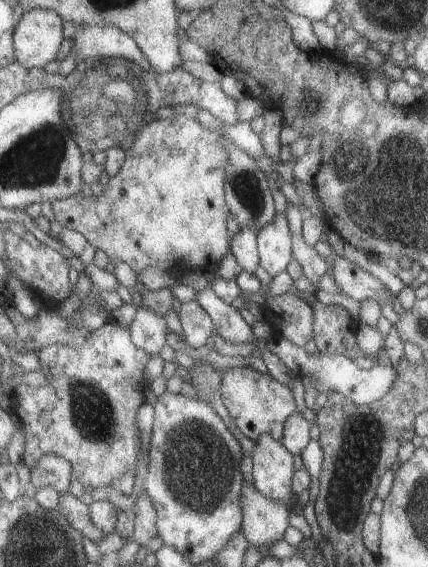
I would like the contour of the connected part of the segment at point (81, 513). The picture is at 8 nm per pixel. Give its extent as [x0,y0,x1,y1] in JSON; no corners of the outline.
[57,491,106,544]

